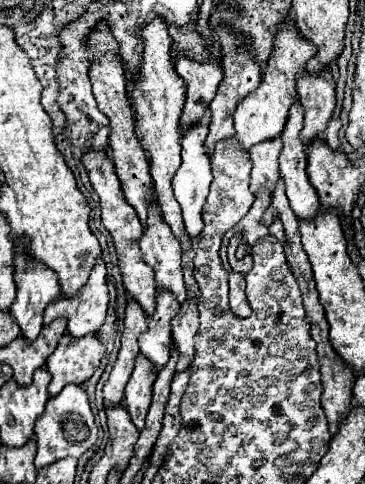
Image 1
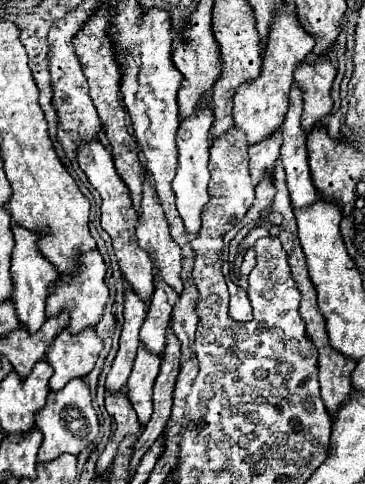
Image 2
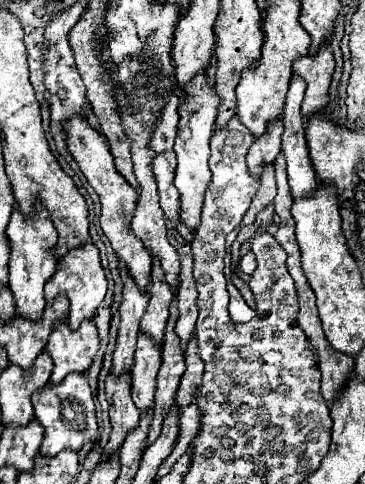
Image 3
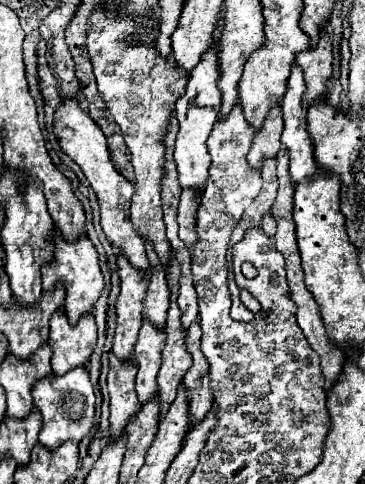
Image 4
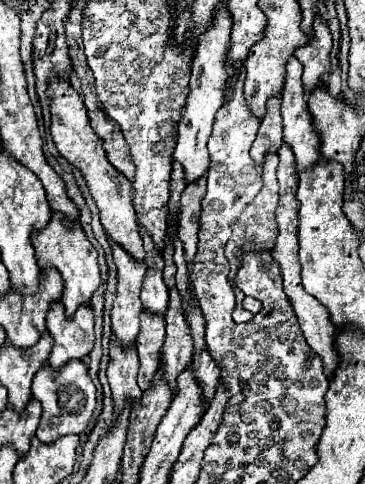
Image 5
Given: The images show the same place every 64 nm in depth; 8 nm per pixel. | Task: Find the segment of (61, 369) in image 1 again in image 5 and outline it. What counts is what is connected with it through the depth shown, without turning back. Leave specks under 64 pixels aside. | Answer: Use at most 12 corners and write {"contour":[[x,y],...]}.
{"contour":[[52,304],[48,332],[54,348],[48,360],[60,370],[94,348],[94,314],[84,306],[66,320]]}

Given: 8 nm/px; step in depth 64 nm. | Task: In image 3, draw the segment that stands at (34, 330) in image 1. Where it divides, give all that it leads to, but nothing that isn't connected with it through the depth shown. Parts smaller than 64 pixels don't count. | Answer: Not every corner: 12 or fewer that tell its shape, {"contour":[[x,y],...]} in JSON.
{"contour":[[44,208],[16,212],[8,286],[18,316],[36,324],[58,268],[56,228]]}

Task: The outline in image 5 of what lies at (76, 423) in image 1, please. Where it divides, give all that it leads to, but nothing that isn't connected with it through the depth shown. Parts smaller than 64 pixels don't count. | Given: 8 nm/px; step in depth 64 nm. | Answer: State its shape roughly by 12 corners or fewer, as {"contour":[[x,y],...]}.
{"contour":[[84,362],[42,368],[38,440],[82,434],[96,408]]}

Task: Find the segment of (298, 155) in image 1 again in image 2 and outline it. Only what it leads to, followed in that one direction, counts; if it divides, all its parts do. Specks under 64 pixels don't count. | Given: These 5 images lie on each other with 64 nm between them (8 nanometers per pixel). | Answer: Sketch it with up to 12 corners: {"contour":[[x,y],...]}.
{"contour":[[300,88],[282,124],[282,166],[296,210],[316,204]]}

